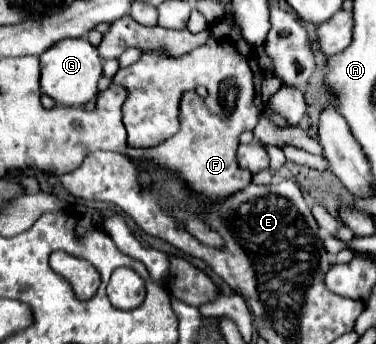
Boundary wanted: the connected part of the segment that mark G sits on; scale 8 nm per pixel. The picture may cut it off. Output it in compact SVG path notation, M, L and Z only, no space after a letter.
M68 38L54 44L44 56L40 56L40 84L44 94L54 102L66 106L84 106L96 96L96 84L102 76L102 62L98 50L86 38Z

